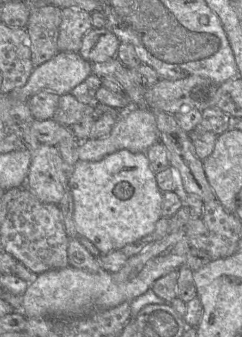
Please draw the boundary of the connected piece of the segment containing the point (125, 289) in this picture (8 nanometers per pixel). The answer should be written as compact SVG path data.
M185 226L163 239L145 247L139 254L129 257L118 272L100 270L87 272L70 265L39 274L23 295L26 318L74 317L92 310L109 309L123 302L132 302L152 288L153 283L167 273L178 270L185 264L191 245Z

